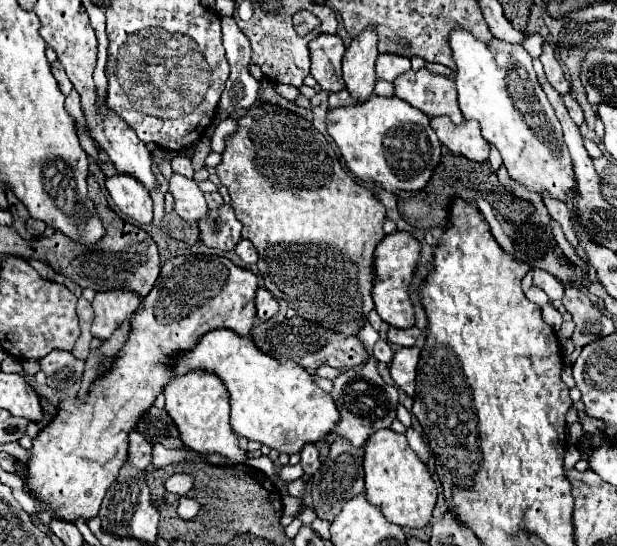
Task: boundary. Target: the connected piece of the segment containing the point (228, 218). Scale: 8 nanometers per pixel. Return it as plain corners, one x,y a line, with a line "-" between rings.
222,205
218,211
208,213
208,217
198,221
200,243
220,251
230,251
236,247
240,241
240,229
242,225
230,205

